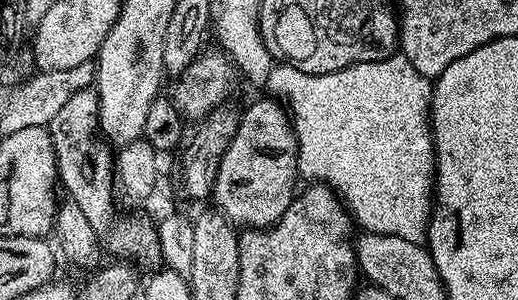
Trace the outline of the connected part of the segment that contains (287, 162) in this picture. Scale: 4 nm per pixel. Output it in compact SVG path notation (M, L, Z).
M272 97L253 102L240 111L241 123L217 169L212 197L229 198L219 209L237 228L272 226L287 212L295 197L297 138L286 107Z

